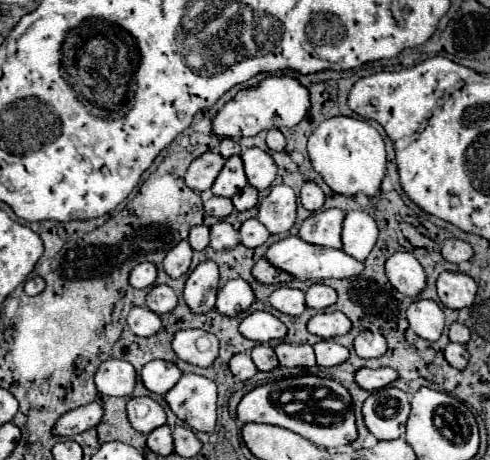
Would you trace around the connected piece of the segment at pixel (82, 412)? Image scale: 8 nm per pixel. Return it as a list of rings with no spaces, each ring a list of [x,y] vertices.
[[[98,402],[80,406],[76,410],[70,410],[58,418],[58,422],[52,428],[54,436],[74,436],[88,428],[94,428],[102,418],[102,406]]]

